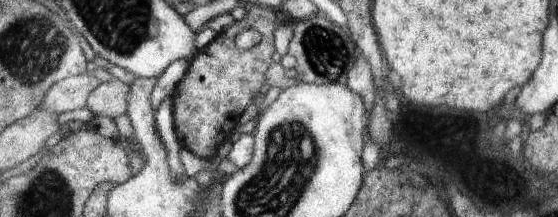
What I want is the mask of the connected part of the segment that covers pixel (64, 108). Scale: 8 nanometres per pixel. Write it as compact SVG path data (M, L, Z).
M92 73L71 76L50 88L44 102L38 106L52 114L64 114L88 106L90 94L103 84Z

